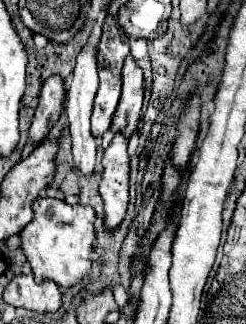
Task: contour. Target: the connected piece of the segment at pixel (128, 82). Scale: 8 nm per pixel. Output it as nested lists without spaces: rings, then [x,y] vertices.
[[[126,58],[122,68],[122,96],[120,96],[118,110],[114,112],[114,122],[110,124],[112,132],[120,132],[126,138],[130,138],[136,132],[142,98],[144,98],[142,70],[138,70],[132,58]]]

